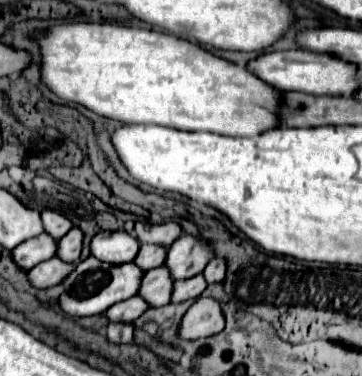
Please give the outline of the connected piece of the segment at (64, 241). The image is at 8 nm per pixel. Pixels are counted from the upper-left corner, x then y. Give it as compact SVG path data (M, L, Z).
M72 228L64 238L58 240L58 250L56 256L62 258L62 262L76 262L80 258L82 250L82 232L80 228Z

